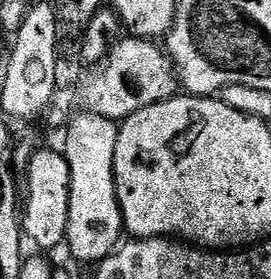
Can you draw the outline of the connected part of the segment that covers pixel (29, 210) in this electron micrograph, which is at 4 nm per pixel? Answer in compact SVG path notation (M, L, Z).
M43 148L40 152L32 151L25 169L27 175L27 193L21 196L21 232L36 244L36 249L55 248L64 243L69 226L69 162L63 157L62 151Z

